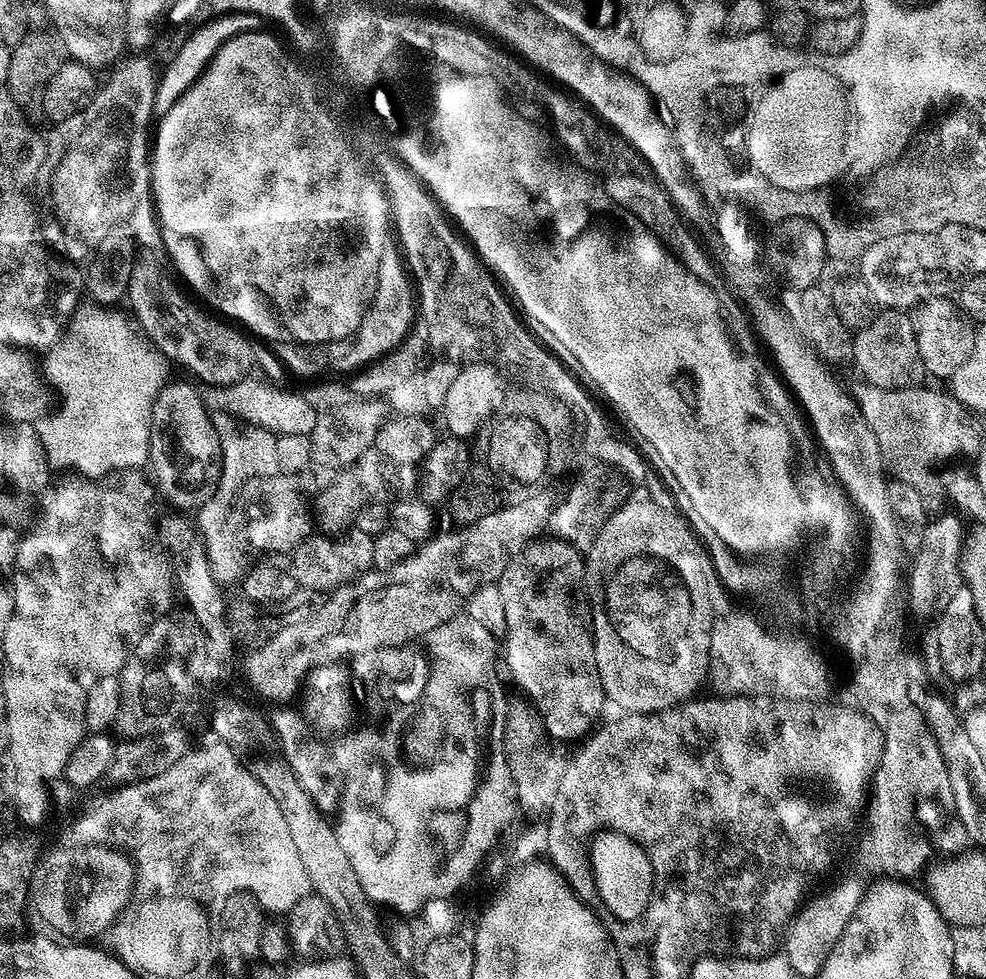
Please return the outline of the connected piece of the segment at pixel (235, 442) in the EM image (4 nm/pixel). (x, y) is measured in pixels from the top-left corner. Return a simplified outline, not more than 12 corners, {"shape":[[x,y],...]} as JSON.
{"shape":[[223,414],[220,492],[199,505],[205,541],[222,531],[243,484],[280,472],[276,436]]}

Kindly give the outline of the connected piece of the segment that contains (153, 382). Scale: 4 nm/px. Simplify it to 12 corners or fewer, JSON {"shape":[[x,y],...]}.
{"shape":[[77,307],[39,425],[49,469],[108,478],[149,463],[170,362],[120,310]]}

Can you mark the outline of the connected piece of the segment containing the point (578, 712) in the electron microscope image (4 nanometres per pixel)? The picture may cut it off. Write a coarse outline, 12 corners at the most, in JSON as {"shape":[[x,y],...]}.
{"shape":[[533,542],[498,581],[502,660],[553,741],[606,705],[572,587],[581,553]]}

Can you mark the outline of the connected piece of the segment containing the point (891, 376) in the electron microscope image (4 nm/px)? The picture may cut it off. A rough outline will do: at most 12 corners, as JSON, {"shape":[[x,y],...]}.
{"shape":[[881,311],[851,337],[851,363],[871,387],[915,385],[911,315]]}

